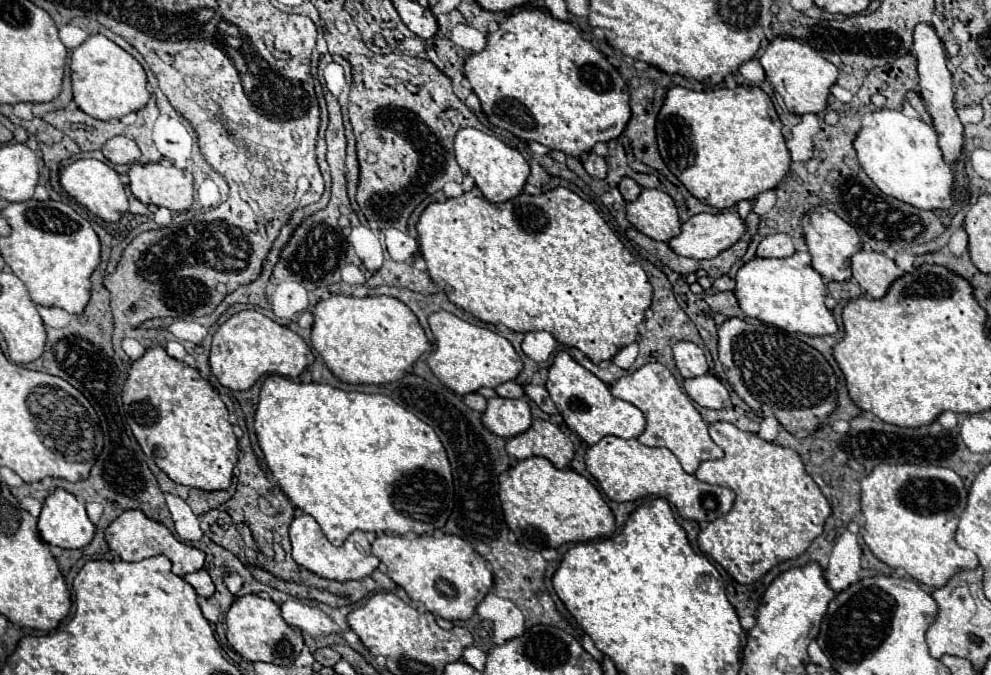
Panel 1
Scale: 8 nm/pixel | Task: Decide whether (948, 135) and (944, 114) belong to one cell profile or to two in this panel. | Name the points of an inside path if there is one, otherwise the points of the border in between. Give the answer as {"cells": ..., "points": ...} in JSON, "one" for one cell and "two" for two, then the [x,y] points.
{"cells":"one","points":[[949,124]]}

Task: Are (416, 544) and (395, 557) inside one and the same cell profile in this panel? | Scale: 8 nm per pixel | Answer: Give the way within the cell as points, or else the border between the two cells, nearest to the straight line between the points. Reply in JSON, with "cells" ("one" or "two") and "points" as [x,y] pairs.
{"cells":"one","points":[[408,564]]}

